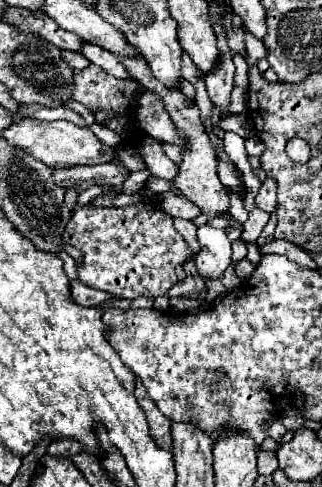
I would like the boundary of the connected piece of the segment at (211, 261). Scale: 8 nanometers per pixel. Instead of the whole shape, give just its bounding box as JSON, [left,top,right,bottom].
[195,224,231,280]

